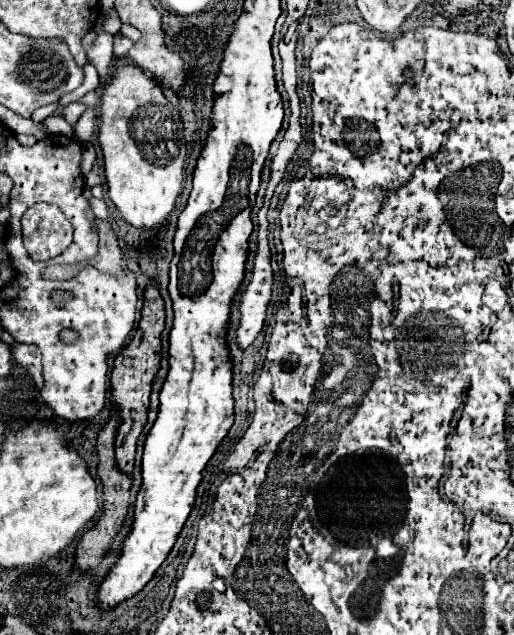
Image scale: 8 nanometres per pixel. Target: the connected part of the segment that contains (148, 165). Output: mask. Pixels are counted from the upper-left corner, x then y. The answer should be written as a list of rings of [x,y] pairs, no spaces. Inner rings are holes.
[[[136,65],[118,67],[112,83],[104,89],[98,141],[104,155],[108,197],[122,219],[136,229],[160,227],[182,191],[186,139],[178,111],[164,97],[160,85]]]

